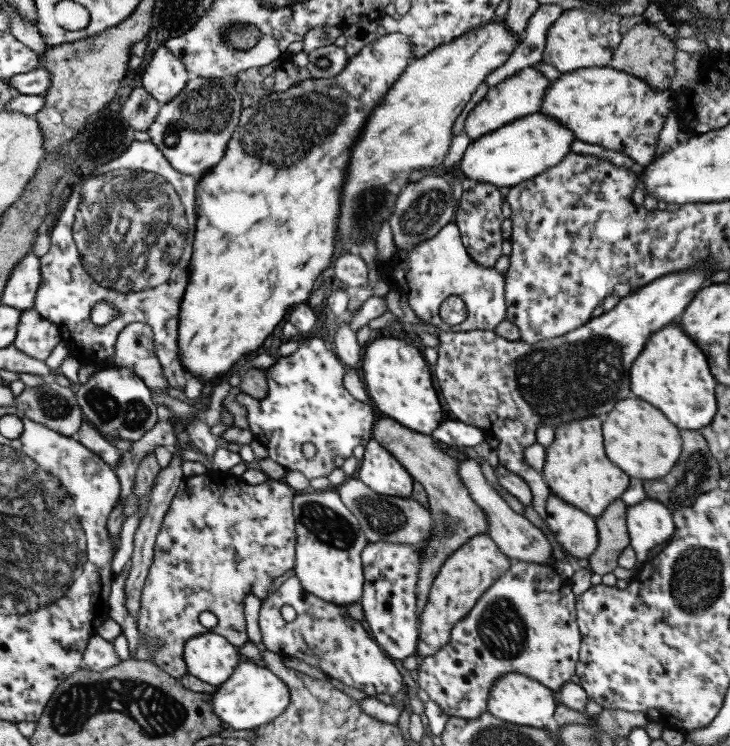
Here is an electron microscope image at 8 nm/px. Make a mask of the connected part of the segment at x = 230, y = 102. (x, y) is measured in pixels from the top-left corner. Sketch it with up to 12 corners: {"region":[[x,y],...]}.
{"region":[[190,77],[147,136],[196,182],[221,160],[242,103]]}

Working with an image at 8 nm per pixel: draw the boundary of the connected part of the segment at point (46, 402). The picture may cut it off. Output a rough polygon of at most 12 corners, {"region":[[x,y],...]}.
{"region":[[50,378],[25,387],[14,404],[23,416],[63,436],[84,417],[74,387]]}

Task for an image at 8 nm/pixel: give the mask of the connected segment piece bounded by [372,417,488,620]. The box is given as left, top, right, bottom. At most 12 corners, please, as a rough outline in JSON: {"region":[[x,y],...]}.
{"region":[[392,418],[376,440],[426,492],[432,535],[415,584],[423,614],[441,564],[488,534],[460,461]]}

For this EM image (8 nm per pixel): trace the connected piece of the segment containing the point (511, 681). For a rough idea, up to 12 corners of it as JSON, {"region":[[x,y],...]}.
{"region":[[523,674],[491,684],[486,712],[521,727],[552,724],[556,694]]}

